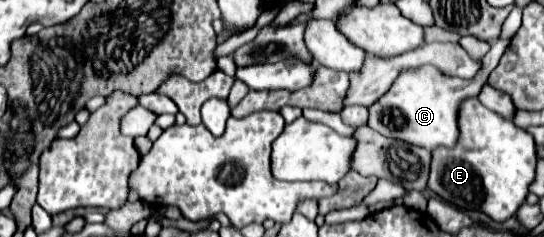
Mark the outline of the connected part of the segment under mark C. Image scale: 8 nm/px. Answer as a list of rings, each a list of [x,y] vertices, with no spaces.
[[[511,38],[495,40],[491,50],[485,54],[485,68],[473,80],[457,80],[449,76],[441,76],[437,68],[417,68],[413,72],[403,72],[389,92],[369,106],[369,126],[379,134],[395,140],[403,140],[413,146],[421,146],[427,150],[435,150],[439,146],[455,148],[459,142],[459,108],[467,98],[475,98],[481,92],[481,86],[487,82],[491,70],[499,64],[505,54]]]

